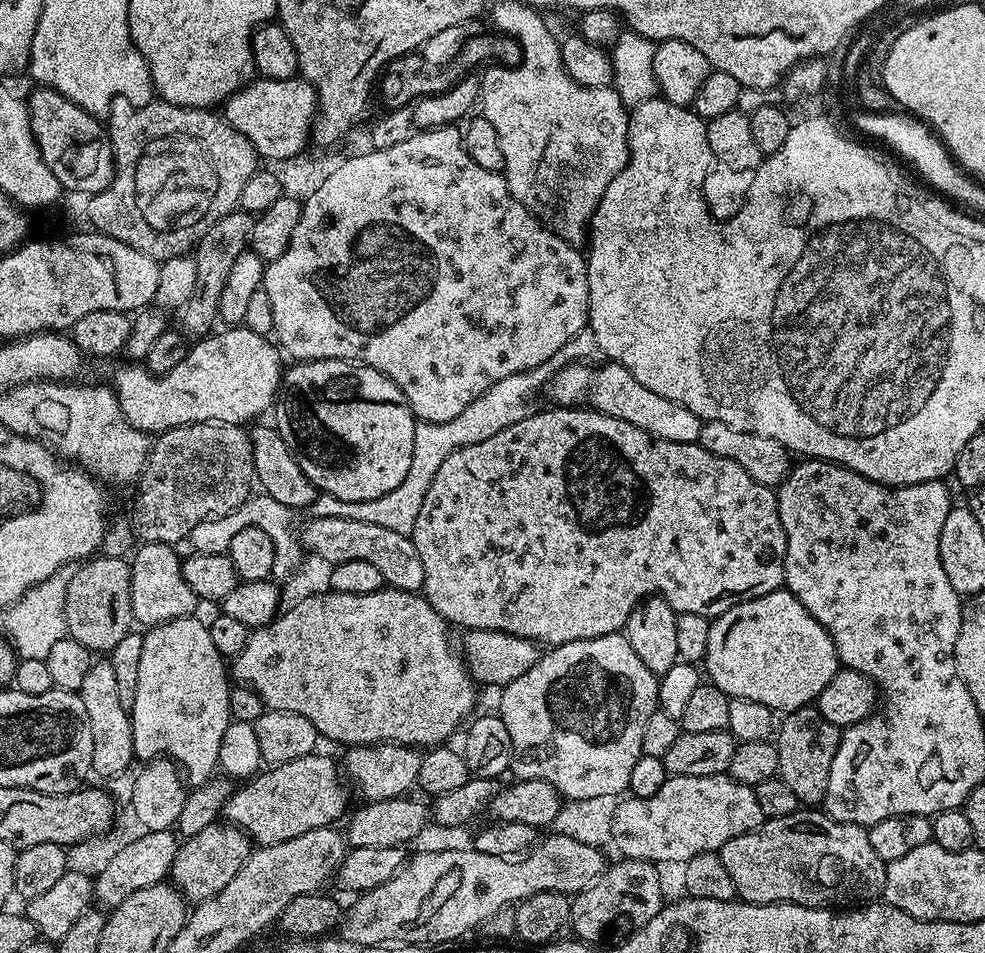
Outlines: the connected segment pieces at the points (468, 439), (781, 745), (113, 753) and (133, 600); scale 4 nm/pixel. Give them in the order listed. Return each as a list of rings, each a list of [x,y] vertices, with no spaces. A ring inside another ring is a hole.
[[[585,326],[578,334],[574,334],[574,338],[570,338],[570,342],[566,342],[566,346],[562,346],[562,350],[558,350],[558,354],[554,354],[554,358],[542,362],[542,366],[518,374],[510,374],[510,378],[502,378],[502,382],[494,382],[494,386],[490,386],[490,390],[486,390],[486,394],[474,398],[470,402],[470,406],[466,406],[466,410],[462,410],[462,414],[458,414],[458,418],[450,418],[450,422],[438,422],[437,424],[417,423],[414,430],[414,454],[410,458],[410,470],[406,470],[406,478],[402,478],[402,482],[398,482],[398,486],[394,486],[394,490],[390,490],[390,494],[382,494],[382,498],[370,498],[370,502],[342,502],[333,496],[320,494],[317,495],[314,505],[315,515],[358,518],[358,522],[374,522],[374,526],[386,526],[386,530],[398,530],[398,534],[411,536],[414,530],[414,521],[418,518],[418,510],[422,510],[422,501],[426,499],[426,490],[430,490],[430,482],[434,482],[434,474],[438,474],[438,466],[442,466],[442,462],[446,462],[446,458],[450,458],[450,454],[471,444],[486,442],[486,438],[494,438],[494,434],[498,434],[498,430],[506,430],[506,426],[514,426],[514,422],[522,422],[522,418],[529,416],[530,409],[533,407],[533,405],[531,406],[532,399],[539,394],[540,387],[543,384],[545,387],[558,370],[562,370],[568,364],[591,361],[593,359],[591,356],[597,355],[599,352],[600,347],[591,328]]]
[[[814,706],[794,710],[781,720],[784,721],[781,724],[779,721],[778,731],[774,736],[780,780],[790,786],[801,805],[819,805],[830,782],[830,766],[834,766],[834,754],[838,754],[842,729],[826,722],[826,718],[822,718],[822,714]]]
[[[97,659],[86,673],[79,693],[86,706],[86,718],[90,718],[90,738],[94,738],[92,772],[107,778],[122,774],[133,767],[136,751],[132,737],[132,718],[129,709],[118,698],[118,681],[111,659]]]
[[[141,543],[139,547],[136,557],[131,557],[130,560],[130,606],[133,621],[137,625],[151,626],[193,615],[197,611],[198,597],[194,590],[190,590],[190,586],[186,586],[186,580],[182,578],[181,557],[176,556],[177,549],[170,544]]]

